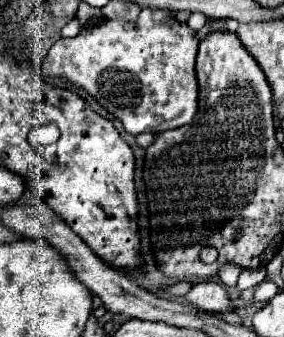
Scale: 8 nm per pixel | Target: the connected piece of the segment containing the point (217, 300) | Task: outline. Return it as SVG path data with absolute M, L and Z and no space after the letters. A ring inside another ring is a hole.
M212 281L196 283L184 297L192 305L196 305L200 309L206 309L206 311L214 311L214 313L232 311L230 309L230 299L228 299L228 295L226 295L226 291L220 283L212 283Z

